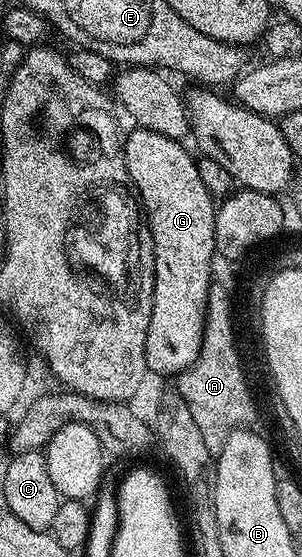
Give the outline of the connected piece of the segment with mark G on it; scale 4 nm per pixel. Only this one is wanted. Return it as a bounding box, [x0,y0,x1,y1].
[124,128,216,376]

